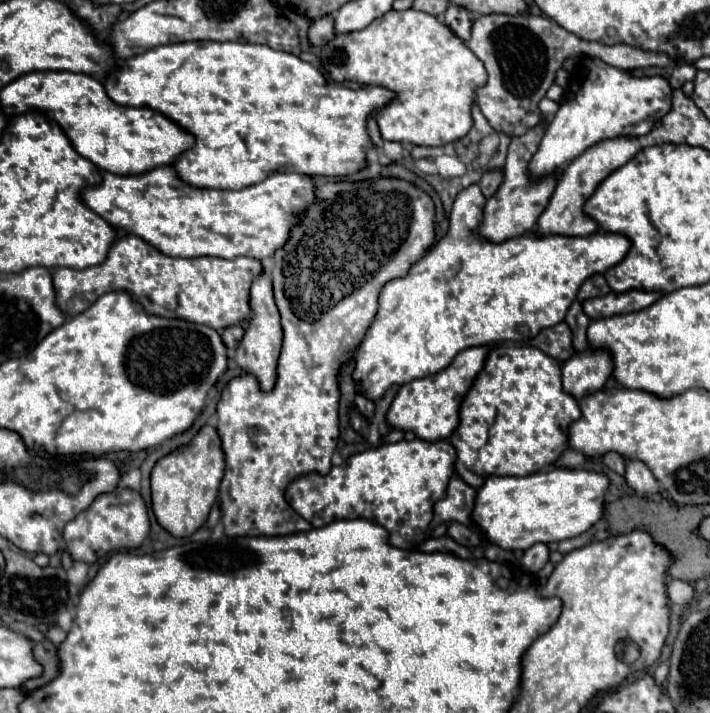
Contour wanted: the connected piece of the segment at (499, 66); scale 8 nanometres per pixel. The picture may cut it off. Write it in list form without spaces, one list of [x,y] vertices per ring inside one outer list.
[[[492,14],[480,16],[474,20],[472,36],[466,42],[468,48],[484,62],[488,72],[486,86],[476,90],[476,104],[480,106],[482,114],[490,122],[490,126],[498,132],[506,132],[510,136],[522,136],[526,130],[534,128],[540,120],[538,102],[546,96],[548,88],[554,82],[556,70],[562,62],[570,56],[594,56],[602,58],[606,64],[634,70],[644,66],[660,66],[660,68],[674,68],[684,64],[684,60],[674,60],[668,54],[646,52],[642,48],[634,48],[628,44],[604,46],[598,42],[586,42],[576,34],[564,30],[554,20],[546,16],[506,16],[506,14]]]

